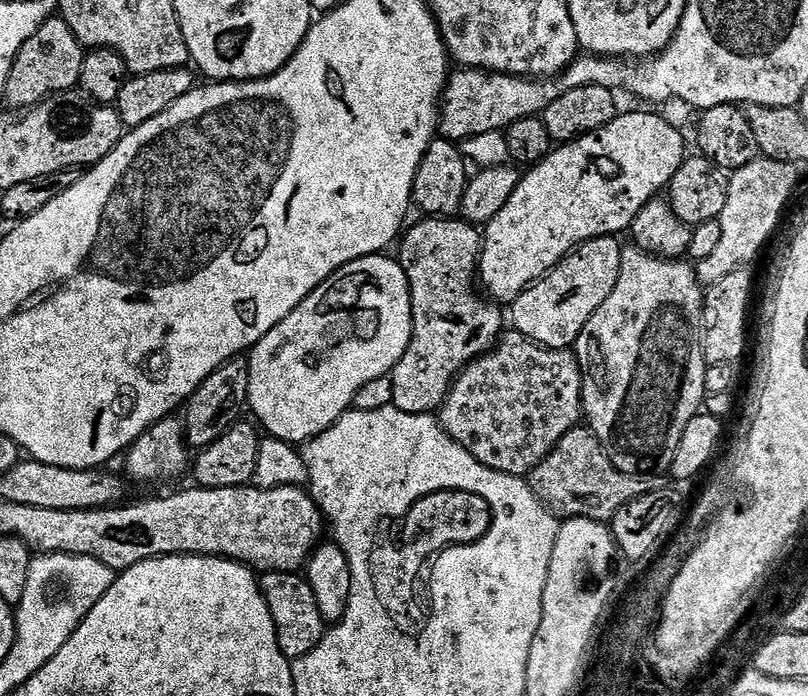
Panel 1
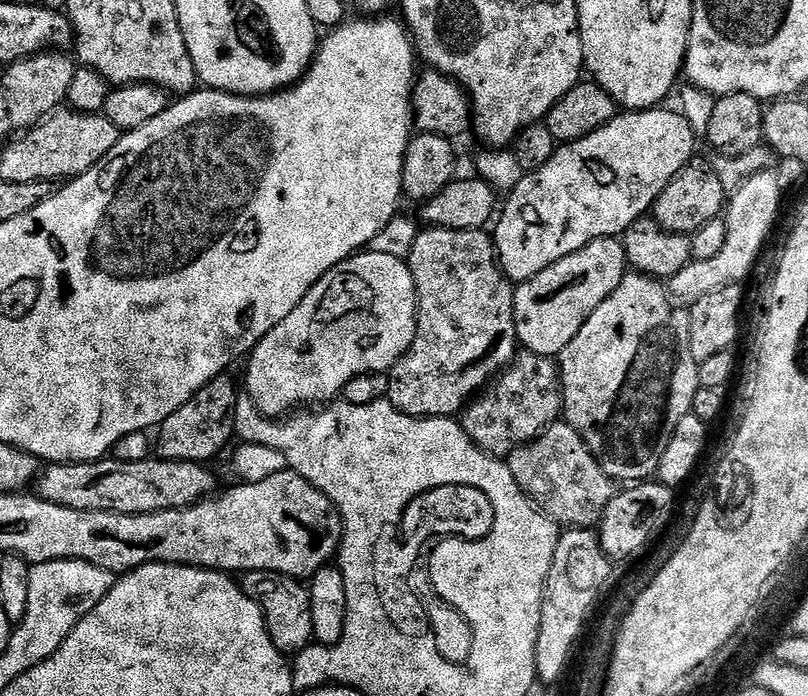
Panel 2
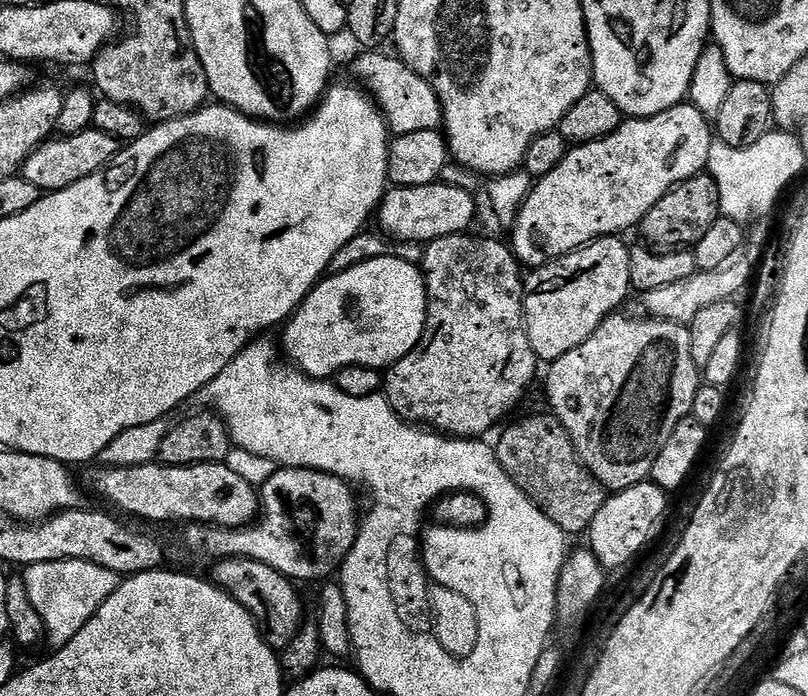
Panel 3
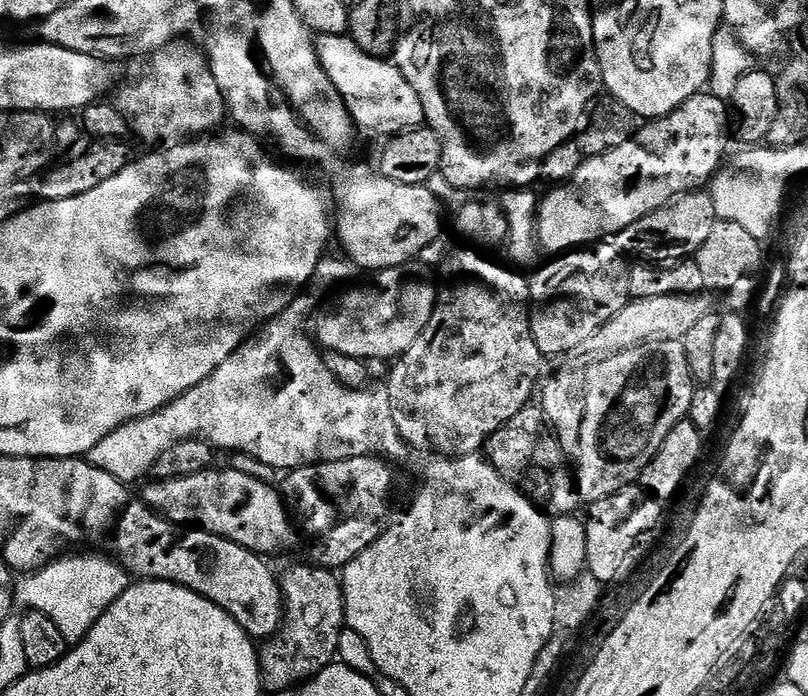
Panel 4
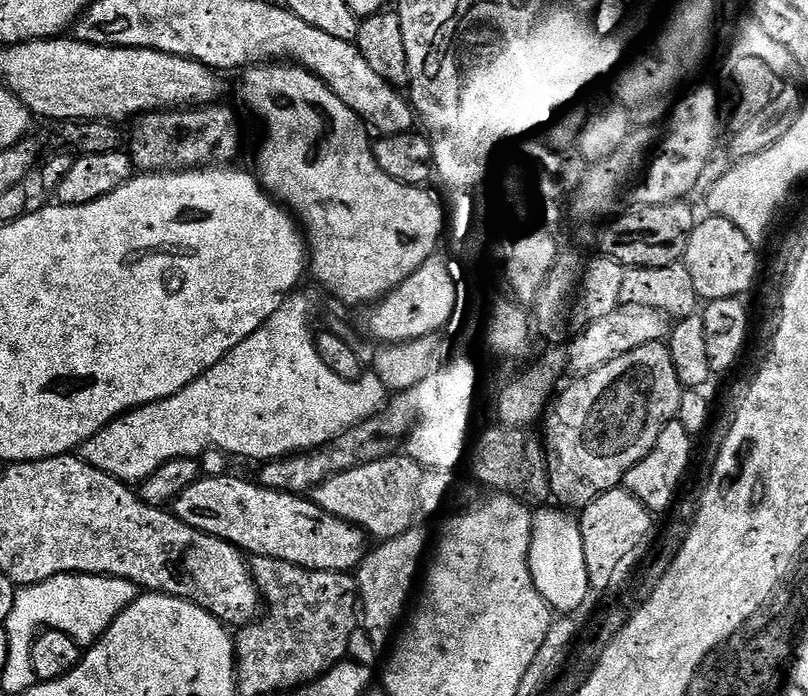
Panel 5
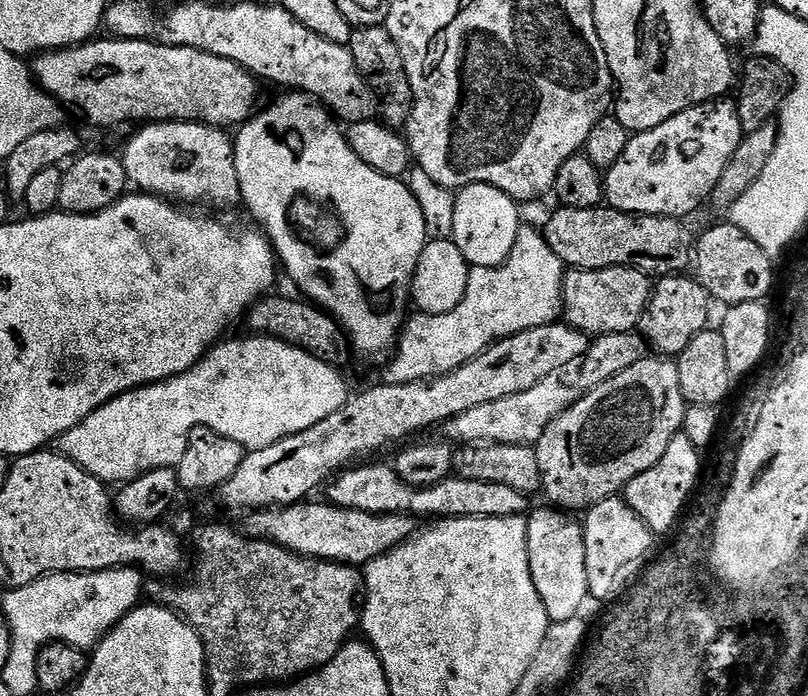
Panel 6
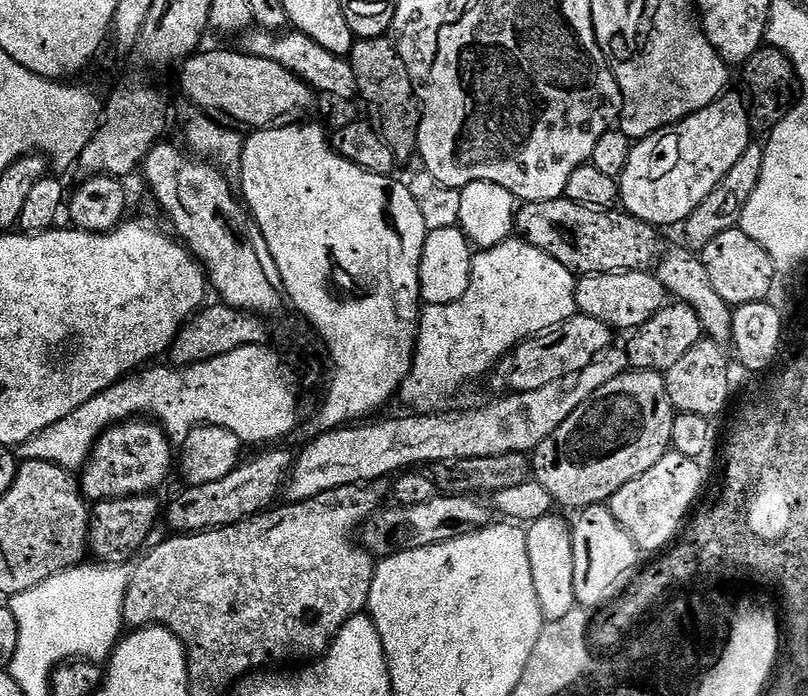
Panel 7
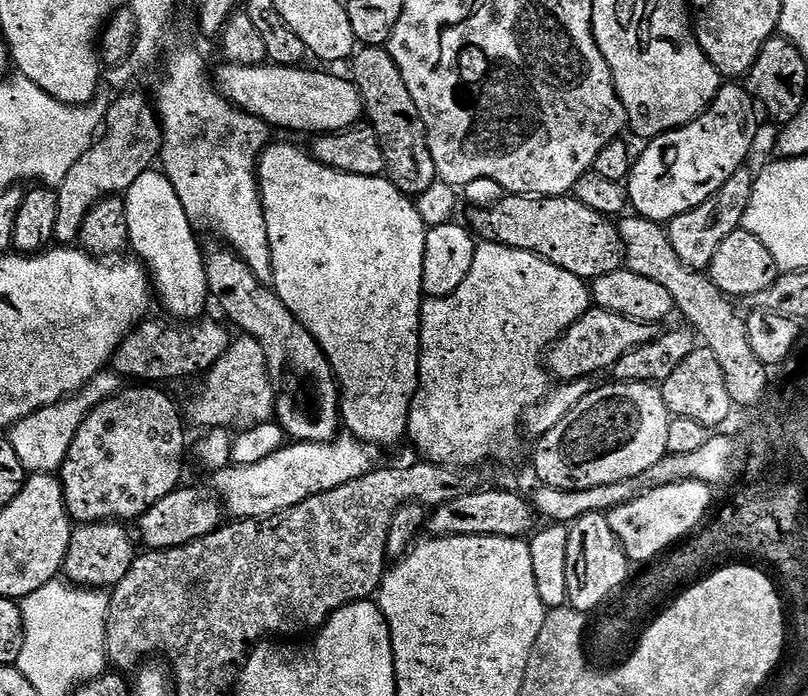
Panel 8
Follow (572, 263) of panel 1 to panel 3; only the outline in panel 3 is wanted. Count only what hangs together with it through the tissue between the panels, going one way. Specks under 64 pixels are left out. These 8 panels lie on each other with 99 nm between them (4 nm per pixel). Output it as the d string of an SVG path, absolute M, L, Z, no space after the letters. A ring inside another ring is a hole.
M619 235L603 236L601 240L594 240L583 248L574 250L557 260L551 260L531 273L532 277L524 280L524 328L528 331L530 346L534 350L537 361L551 362L562 358L570 350L582 346L607 316L612 315L621 307L620 303L627 298L628 292L633 291L630 282L629 245L624 245Z

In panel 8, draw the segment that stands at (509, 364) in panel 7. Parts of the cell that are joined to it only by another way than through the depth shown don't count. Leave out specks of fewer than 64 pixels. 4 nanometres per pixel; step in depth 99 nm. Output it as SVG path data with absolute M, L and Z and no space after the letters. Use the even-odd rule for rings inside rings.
M595 306L589 307L588 312L580 320L575 320L562 335L560 339L548 349L546 353L546 367L557 381L567 382L569 380L583 380L595 377L595 372L607 373L630 350L650 342L658 335L657 325L643 324L634 318L626 318L622 314L614 314L605 308Z

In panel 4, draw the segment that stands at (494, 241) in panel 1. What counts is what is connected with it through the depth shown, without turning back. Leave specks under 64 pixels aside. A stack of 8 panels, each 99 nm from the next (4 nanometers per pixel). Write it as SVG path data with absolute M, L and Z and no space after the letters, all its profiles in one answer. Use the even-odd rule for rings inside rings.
M701 94L699 96L691 96L684 105L678 110L674 110L669 116L662 117L661 120L654 120L645 123L643 127L637 131L635 136L632 136L626 142L622 142L622 146L618 146L618 150L610 150L601 156L587 157L578 166L576 173L571 176L568 183L563 186L553 187L548 190L545 196L539 201L536 209L536 237L540 243L541 249L548 254L560 254L565 251L566 245L564 240L584 240L580 242L600 242L605 238L615 237L616 233L626 230L626 226L630 226L634 222L638 222L638 218L642 218L646 214L650 214L654 210L664 207L666 204L671 204L677 196L692 190L700 190L711 181L712 177L720 171L722 161L720 159L724 156L724 143L727 142L729 136L730 140L730 108L725 101L718 99L711 94ZM675 176L688 176L688 184L684 180L672 180Z

